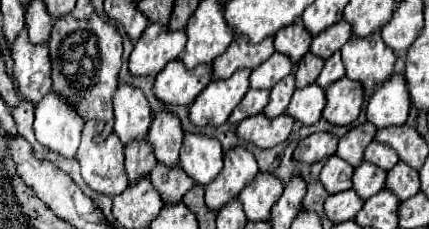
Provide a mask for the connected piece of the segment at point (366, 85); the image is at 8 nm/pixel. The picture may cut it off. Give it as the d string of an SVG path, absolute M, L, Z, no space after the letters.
M370 34L366 38L352 36L340 52L346 78L360 82L366 92L382 86L394 74L394 52L386 50L380 34Z

